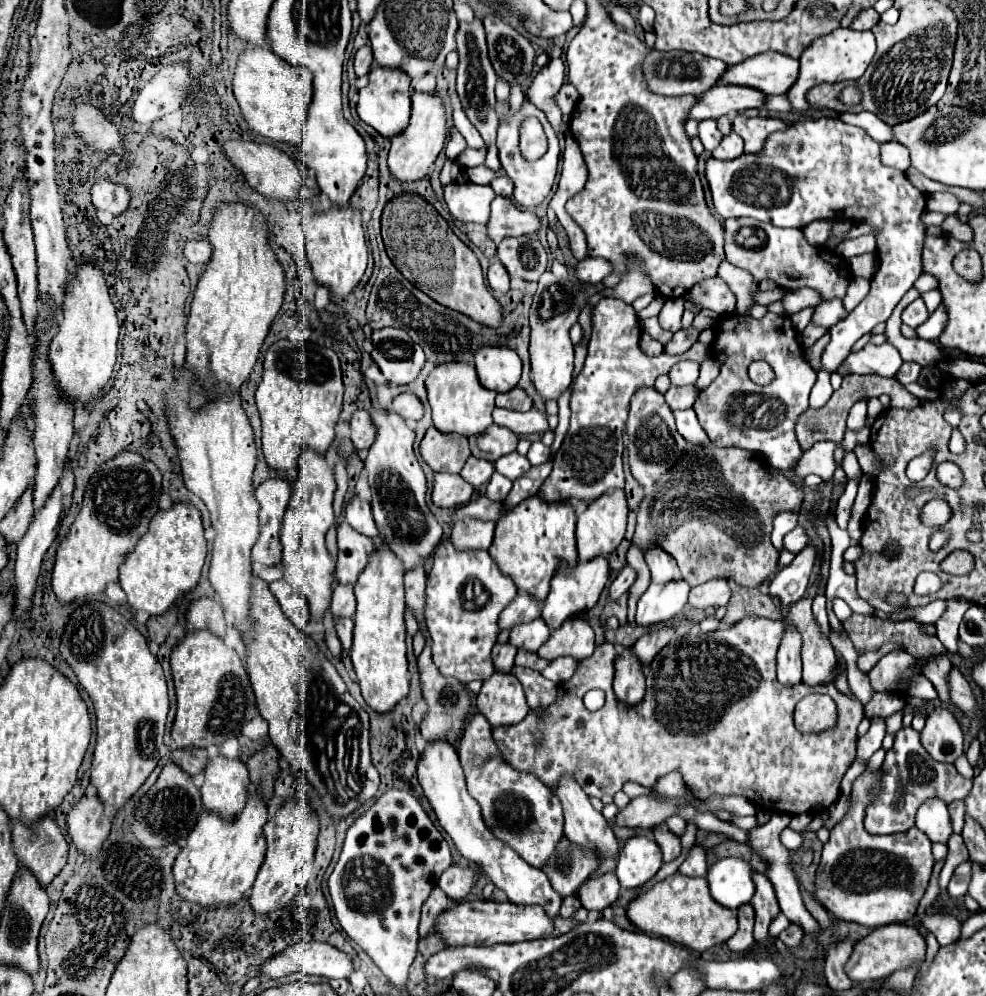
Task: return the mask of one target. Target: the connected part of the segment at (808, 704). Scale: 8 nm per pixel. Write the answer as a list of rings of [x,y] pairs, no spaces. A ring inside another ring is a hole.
[[[809,694],[795,708],[795,728],[803,734],[825,732],[825,728],[835,728],[837,708],[829,696]]]

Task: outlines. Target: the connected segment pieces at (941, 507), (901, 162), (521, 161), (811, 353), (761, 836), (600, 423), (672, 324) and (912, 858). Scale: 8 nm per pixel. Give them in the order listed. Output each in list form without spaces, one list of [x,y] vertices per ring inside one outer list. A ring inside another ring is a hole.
[[[931,500],[923,506],[923,512],[921,512],[921,522],[925,522],[927,526],[933,526],[933,528],[941,528],[951,516],[951,508],[947,506],[947,502],[943,500]]]
[[[885,142],[881,144],[881,162],[905,172],[909,168],[909,152],[899,142]]]
[[[525,102],[517,116],[513,116],[507,123],[500,120],[497,132],[497,148],[499,160],[501,160],[501,164],[503,164],[503,170],[507,172],[507,176],[509,176],[509,178],[513,180],[513,184],[515,184],[515,202],[517,202],[519,206],[523,206],[523,208],[535,208],[535,206],[539,206],[539,204],[547,198],[547,194],[551,192],[551,186],[553,186],[555,174],[557,174],[559,152],[561,152],[561,150],[559,150],[557,134],[553,132],[553,128],[551,128],[547,116],[545,116],[539,108],[535,108],[531,102]],[[523,116],[535,116],[535,118],[543,124],[545,134],[547,134],[547,138],[549,138],[549,150],[547,150],[539,160],[533,160],[533,162],[531,162],[531,160],[525,160],[525,158],[521,156],[521,152],[519,152],[519,124],[521,124]]]
[[[825,334],[825,336],[821,336],[811,348],[807,348],[805,350],[805,360],[815,368],[815,370],[819,370],[819,358],[821,358],[821,354],[823,354],[823,348],[827,346],[827,340],[829,340],[829,334]]]
[[[775,812],[767,824],[749,830],[749,836],[751,836],[749,844],[751,844],[751,846],[767,860],[767,864],[769,864],[767,876],[769,876],[769,880],[773,882],[773,888],[775,888],[775,894],[777,894],[781,912],[783,912],[793,924],[799,924],[799,928],[801,928],[805,934],[817,936],[817,934],[821,932],[821,926],[819,926],[819,922],[811,916],[811,912],[805,908],[805,902],[803,902],[801,892],[799,892],[799,882],[795,880],[795,876],[793,876],[793,872],[791,872],[791,866],[789,866],[789,850],[779,842],[779,832],[781,832],[789,822],[791,822],[791,816],[789,816],[789,814]]]
[[[599,300],[593,306],[591,326],[593,334],[589,352],[571,390],[571,426],[563,440],[561,452],[557,452],[553,458],[555,468],[539,490],[541,496],[549,502],[569,498],[595,500],[605,492],[623,488],[625,478],[621,454],[631,396],[643,386],[653,386],[657,376],[667,374],[675,362],[691,358],[701,364],[711,354],[709,346],[695,342],[685,354],[679,356],[645,356],[639,348],[641,326],[637,312],[623,300]]]
[[[667,298],[663,310],[659,312],[659,324],[663,330],[677,332],[681,328],[681,316],[683,316],[683,300]]]
[[[873,772],[859,776],[853,782],[851,806],[843,820],[833,826],[831,838],[823,846],[823,874],[821,882],[815,884],[815,900],[821,902],[829,914],[869,928],[911,920],[927,890],[933,870],[931,840],[921,830],[911,828],[889,836],[873,836],[865,832],[865,806],[869,805],[869,788],[877,778],[879,772]]]

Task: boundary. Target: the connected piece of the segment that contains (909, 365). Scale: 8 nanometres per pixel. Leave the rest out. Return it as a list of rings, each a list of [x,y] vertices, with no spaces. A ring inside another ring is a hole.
[[[905,362],[899,372],[897,372],[897,380],[901,384],[909,384],[909,382],[915,382],[919,380],[919,372],[921,372],[921,366],[915,364],[915,362]]]

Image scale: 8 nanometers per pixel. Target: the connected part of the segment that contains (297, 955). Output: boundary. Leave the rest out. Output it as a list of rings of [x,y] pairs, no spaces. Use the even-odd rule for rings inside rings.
[[[297,942],[287,948],[287,952],[271,956],[271,960],[263,964],[259,976],[277,980],[293,972],[305,972],[323,978],[347,978],[353,972],[353,964],[351,956],[331,944]]]

